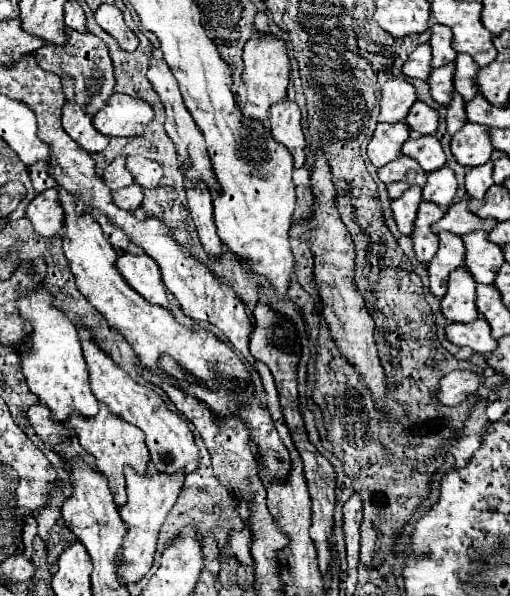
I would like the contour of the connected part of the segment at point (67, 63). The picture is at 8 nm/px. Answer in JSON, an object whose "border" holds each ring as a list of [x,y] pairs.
{"border":[[[66,28],[66,46],[54,46],[54,44],[44,44],[42,48],[38,48],[34,52],[34,58],[38,62],[40,68],[54,72],[56,76],[74,76],[76,78],[76,98],[74,102],[66,102],[62,108],[62,126],[68,132],[68,136],[78,142],[84,150],[88,150],[90,154],[94,152],[102,152],[108,146],[108,136],[100,134],[92,120],[94,114],[98,110],[102,110],[102,106],[110,100],[110,96],[114,94],[114,66],[112,66],[112,58],[108,54],[108,46],[94,36],[92,32],[76,32]]]}

